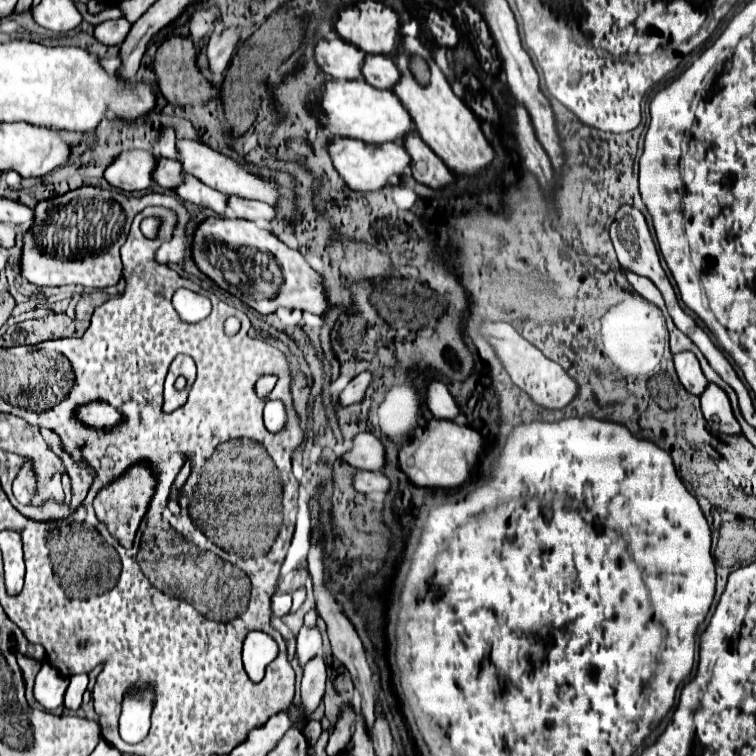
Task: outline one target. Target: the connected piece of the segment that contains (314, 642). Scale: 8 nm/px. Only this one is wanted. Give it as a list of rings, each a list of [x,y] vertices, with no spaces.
[[[302,628],[300,634],[296,636],[296,658],[298,664],[304,666],[306,662],[310,662],[314,656],[318,656],[322,650],[322,638],[318,634],[318,628]]]

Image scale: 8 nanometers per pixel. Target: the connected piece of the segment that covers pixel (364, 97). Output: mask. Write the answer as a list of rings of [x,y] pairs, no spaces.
[[[362,78],[358,80],[326,80],[320,90],[312,90],[306,102],[308,114],[312,114],[330,136],[354,136],[368,144],[382,144],[384,140],[400,142],[408,132],[414,130],[412,118],[408,116],[406,108],[396,100],[392,90],[378,90],[370,84],[364,84]]]

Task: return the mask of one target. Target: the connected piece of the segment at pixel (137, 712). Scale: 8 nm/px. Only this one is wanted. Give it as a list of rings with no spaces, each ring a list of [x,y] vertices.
[[[152,688],[144,689],[141,694],[137,693],[137,689],[129,690],[125,695],[119,718],[119,734],[127,743],[138,743],[147,736],[153,699]]]

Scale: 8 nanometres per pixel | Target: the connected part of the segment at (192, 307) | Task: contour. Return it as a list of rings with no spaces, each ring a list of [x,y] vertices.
[[[186,288],[176,290],[176,294],[172,298],[172,304],[174,304],[174,310],[178,312],[180,320],[184,320],[188,324],[204,320],[212,310],[212,304],[206,296],[200,296],[200,294],[196,294],[192,290],[186,290]]]

